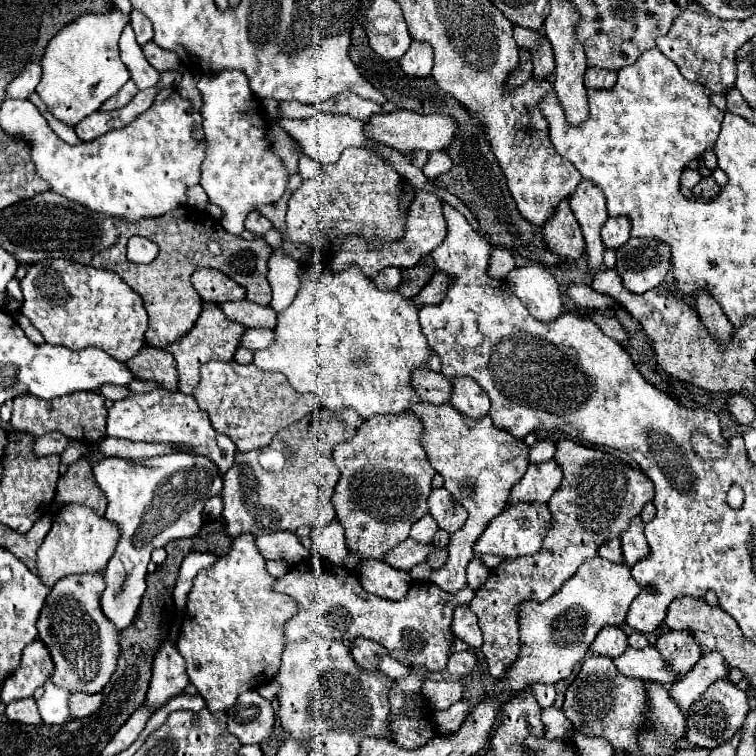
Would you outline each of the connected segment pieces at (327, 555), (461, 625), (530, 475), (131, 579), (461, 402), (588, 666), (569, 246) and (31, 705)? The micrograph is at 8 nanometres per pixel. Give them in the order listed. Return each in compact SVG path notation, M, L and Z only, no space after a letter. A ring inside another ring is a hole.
M332 521L326 527L312 529L312 543L314 551L334 565L342 565L348 555L348 547L344 543L344 529L338 521Z
M460 605L454 609L454 621L452 621L452 633L468 643L472 649L482 647L482 631L478 627L478 617L470 611L468 605Z
M550 459L546 463L532 463L526 475L514 485L508 505L516 501L548 503L552 493L560 487L560 481L562 481L562 469L556 463L556 459Z
M168 453L168 455L150 457L150 459L142 459L142 461L126 461L120 457L106 457L104 461L100 461L92 467L92 473L94 473L96 483L102 487L102 491L108 497L106 517L110 521L114 521L122 531L122 539L104 571L106 591L102 593L102 611L118 629L124 629L136 617L136 611L128 611L128 605L140 605L140 599L146 591L144 577L146 577L146 565L150 563L152 549L166 545L168 541L174 541L180 537L198 535L198 531L202 527L204 503L206 503L206 499L218 495L222 491L222 477L212 461L208 461L206 457L190 455L190 453Z
M472 377L452 379L450 405L470 419L482 419L490 411L490 399Z
M592 655L582 663L574 683L566 691L564 713L572 725L590 737L604 737L614 749L634 753L638 749L638 729L646 715L646 689L644 681L622 675L610 657Z
M564 199L554 217L544 223L544 241L548 245L550 251L574 261L578 259L586 245L584 245L584 237L582 237L582 231L580 231L580 225L568 205L568 199Z
M32 697L10 703L6 707L6 715L10 717L10 721L24 723L24 725L40 725L42 723L42 717L36 709L36 701Z

